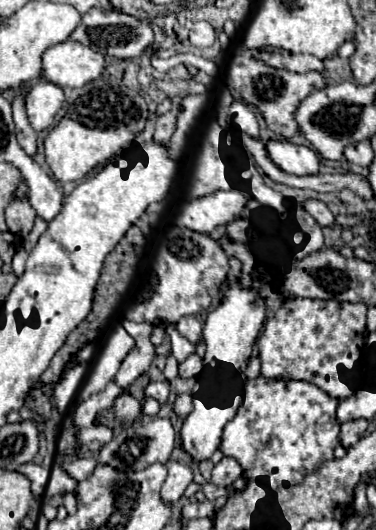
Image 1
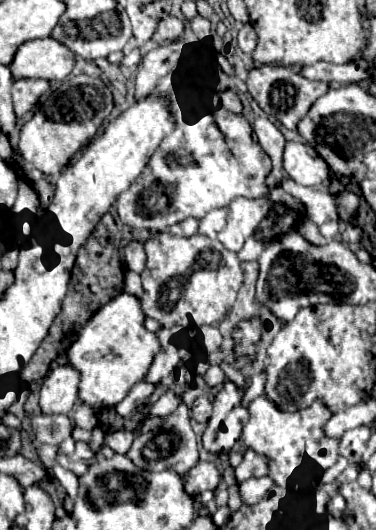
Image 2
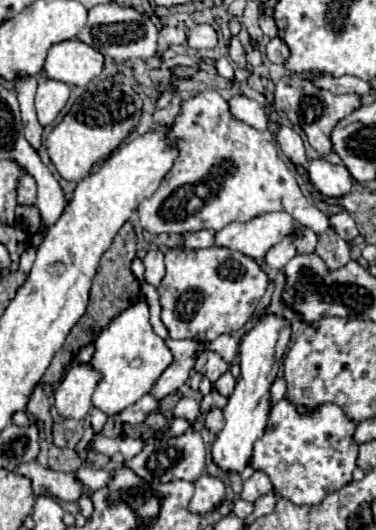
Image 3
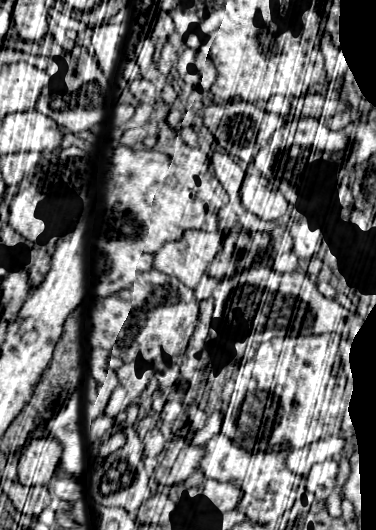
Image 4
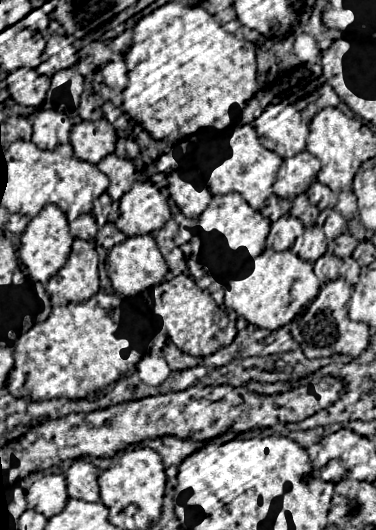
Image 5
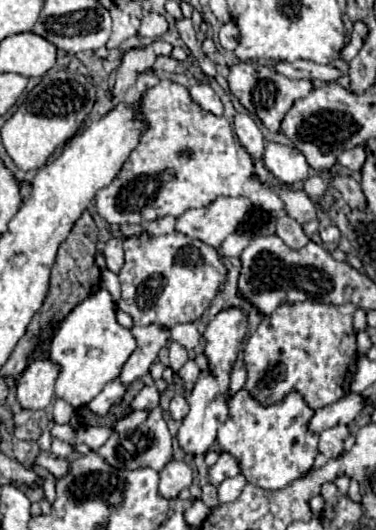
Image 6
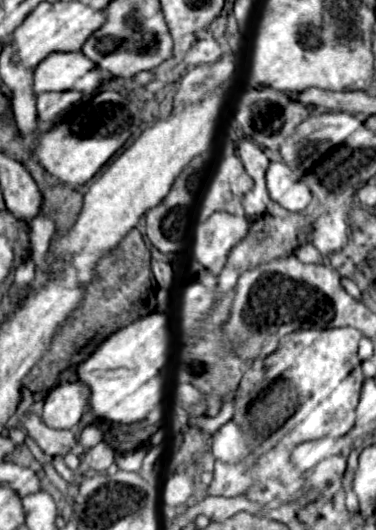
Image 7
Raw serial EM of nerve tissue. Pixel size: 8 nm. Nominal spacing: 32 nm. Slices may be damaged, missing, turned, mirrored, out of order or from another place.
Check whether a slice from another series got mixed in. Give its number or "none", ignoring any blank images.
5

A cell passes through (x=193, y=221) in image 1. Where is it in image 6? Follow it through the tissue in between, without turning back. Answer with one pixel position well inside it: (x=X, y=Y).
(x=213, y=224)

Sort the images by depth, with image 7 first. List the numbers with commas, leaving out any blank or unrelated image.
7, 4, 2, 6, 3, 1

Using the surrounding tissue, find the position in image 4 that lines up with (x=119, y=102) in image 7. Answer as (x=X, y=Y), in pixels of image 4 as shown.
(x=80, y=157)

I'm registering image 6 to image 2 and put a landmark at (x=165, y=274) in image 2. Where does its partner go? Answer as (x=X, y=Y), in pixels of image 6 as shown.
(x=143, y=271)

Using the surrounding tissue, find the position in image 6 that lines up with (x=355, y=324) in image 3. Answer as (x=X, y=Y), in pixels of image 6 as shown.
(x=316, y=307)

